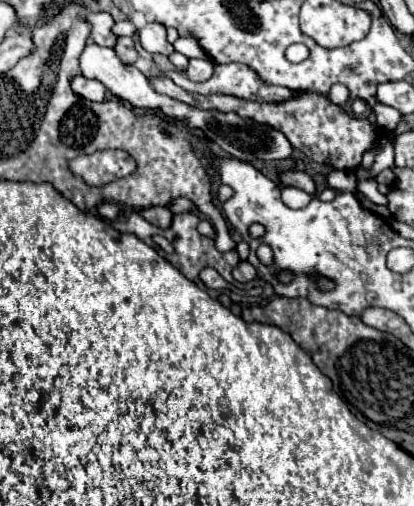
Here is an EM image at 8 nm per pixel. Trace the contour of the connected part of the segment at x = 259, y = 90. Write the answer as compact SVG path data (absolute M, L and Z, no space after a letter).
M217 64L213 76L201 84L191 82L185 72L167 70L161 74L191 94L227 94L255 102L283 102L293 94L289 88L269 88L245 64Z

